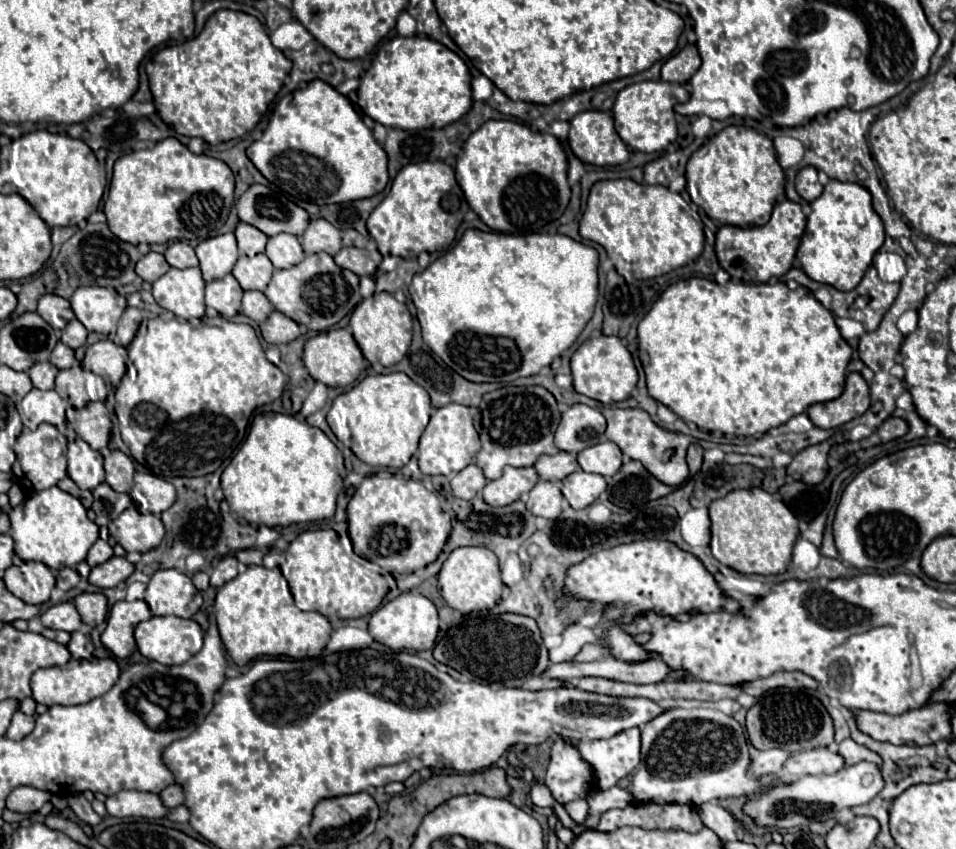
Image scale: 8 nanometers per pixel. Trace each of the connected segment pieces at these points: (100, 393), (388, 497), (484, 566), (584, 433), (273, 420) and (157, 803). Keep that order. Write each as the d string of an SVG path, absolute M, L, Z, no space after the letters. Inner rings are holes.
M74 363L70 369L62 369L56 377L56 391L72 407L84 407L88 402L104 401L108 389L101 377Z
M398 475L366 477L348 503L348 533L354 553L388 573L414 573L436 561L450 533L450 515L442 511L432 491L414 479Z
M458 547L444 561L438 573L438 587L440 587L440 595L444 597L444 601L452 609L464 615L492 609L498 603L502 589L504 589L504 583L500 579L498 557L488 547Z
M572 405L562 413L560 425L556 429L554 443L562 451L580 453L602 441L606 431L606 419L600 411L588 405Z
M266 413L256 415L250 423L248 437L230 461L230 465L224 469L220 485L230 509L242 519L246 519L250 525L288 527L292 523L320 521L334 515L337 497L344 490L341 473L347 473L343 456L318 427L312 427L292 415Z
M118 791L106 799L106 809L114 817L166 817L168 809L158 795L142 791Z

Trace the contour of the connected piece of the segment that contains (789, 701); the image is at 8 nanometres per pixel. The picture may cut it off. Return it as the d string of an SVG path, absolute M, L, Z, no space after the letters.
M774 689L760 697L746 713L748 739L756 749L784 747L786 751L804 751L826 747L834 741L834 725L822 701L804 689Z

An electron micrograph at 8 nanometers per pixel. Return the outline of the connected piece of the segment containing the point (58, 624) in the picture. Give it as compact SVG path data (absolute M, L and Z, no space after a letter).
M70 601L52 605L46 613L40 615L40 621L48 629L62 629L62 631L68 631L68 633L74 633L82 627L82 619L80 619L76 607Z

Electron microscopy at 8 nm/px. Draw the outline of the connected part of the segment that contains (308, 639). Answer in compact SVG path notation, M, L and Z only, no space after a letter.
M244 567L238 577L220 587L214 603L214 613L222 643L234 663L240 667L262 655L286 655L292 659L318 657L332 633L330 621L324 615L304 613L294 605L288 581L278 567Z

